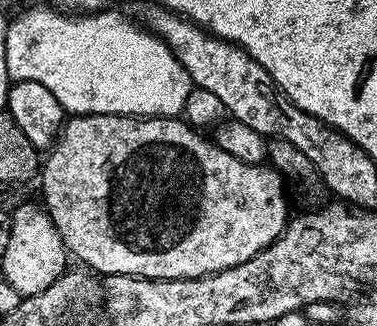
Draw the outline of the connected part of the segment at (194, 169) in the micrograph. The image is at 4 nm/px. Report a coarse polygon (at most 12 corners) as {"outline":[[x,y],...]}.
{"outline":[[80,114],[41,163],[98,276],[203,278],[286,233],[283,176],[181,117]]}

